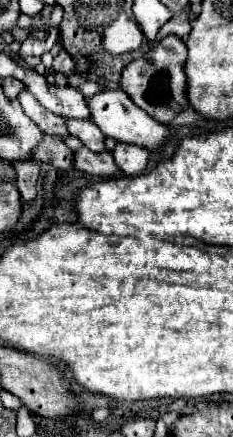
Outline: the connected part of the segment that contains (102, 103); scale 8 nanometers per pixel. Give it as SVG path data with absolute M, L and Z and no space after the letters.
M122 89L100 91L100 93L96 93L96 95L92 95L92 97L86 99L86 107L90 111L90 119L98 125L98 129L106 137L112 137L116 141L136 143L136 145L144 145L148 149L154 149L156 145L160 145L168 137L166 125L154 121L148 113L144 113L140 107L136 107Z

